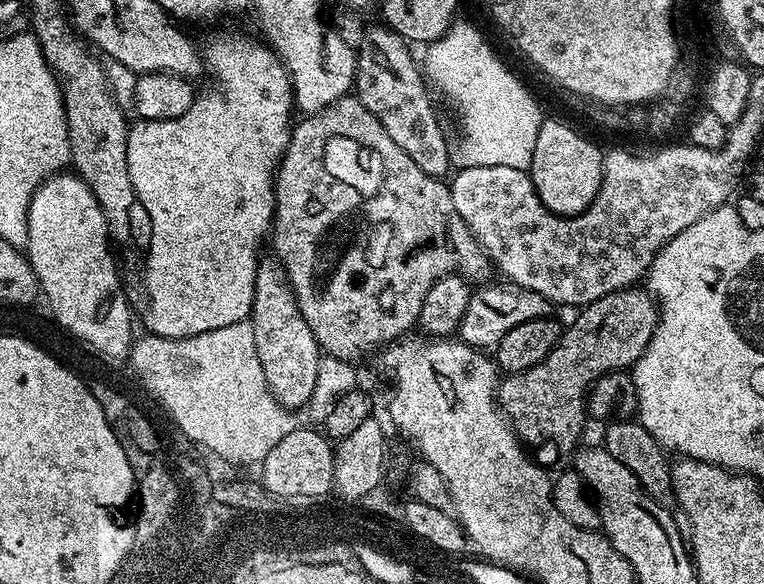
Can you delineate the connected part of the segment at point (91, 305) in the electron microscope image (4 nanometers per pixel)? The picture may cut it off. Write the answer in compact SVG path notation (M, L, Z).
M65 170L51 176L37 188L28 207L28 242L26 255L36 275L43 297L52 308L59 327L71 330L84 341L96 344L100 352L118 354L122 346L128 345L128 335L133 333L132 308L128 305L128 296L120 285L120 276L116 273L116 264L112 261L112 252L108 249L110 237L108 223L98 206L98 198L86 186L81 176Z

